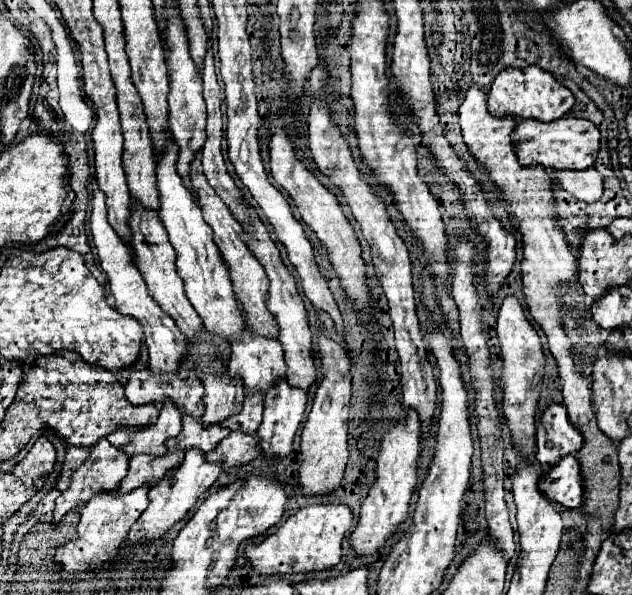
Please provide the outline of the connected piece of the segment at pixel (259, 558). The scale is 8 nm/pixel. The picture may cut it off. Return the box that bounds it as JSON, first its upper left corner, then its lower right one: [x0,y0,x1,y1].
[245,505,353,577]

